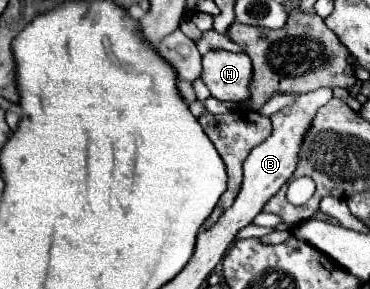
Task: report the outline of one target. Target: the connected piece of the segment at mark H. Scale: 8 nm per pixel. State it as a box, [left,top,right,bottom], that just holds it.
[202,52,252,102]

